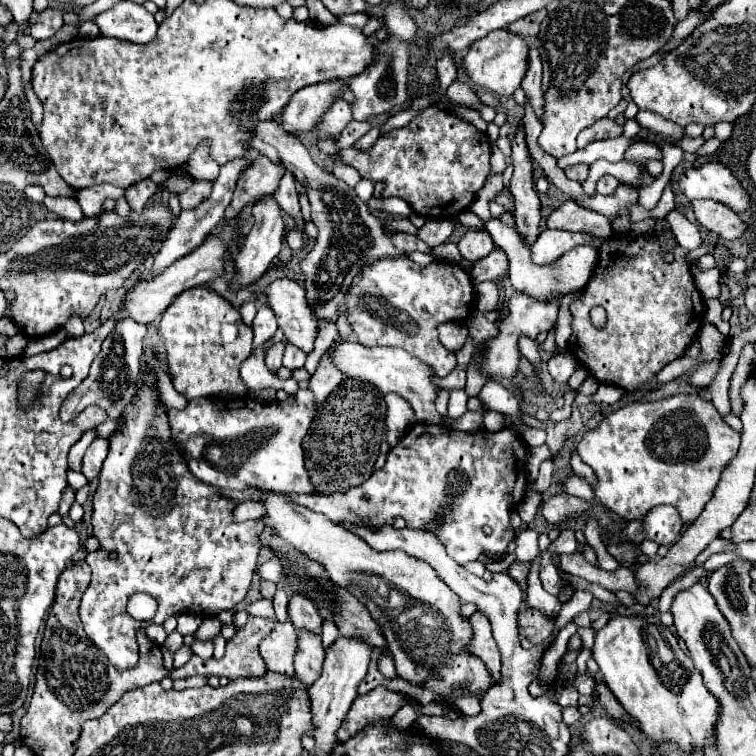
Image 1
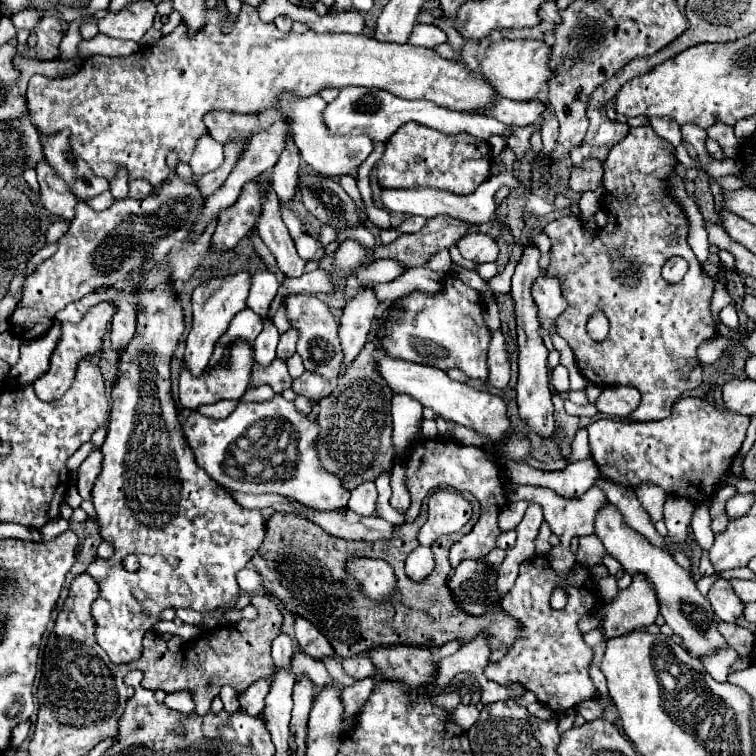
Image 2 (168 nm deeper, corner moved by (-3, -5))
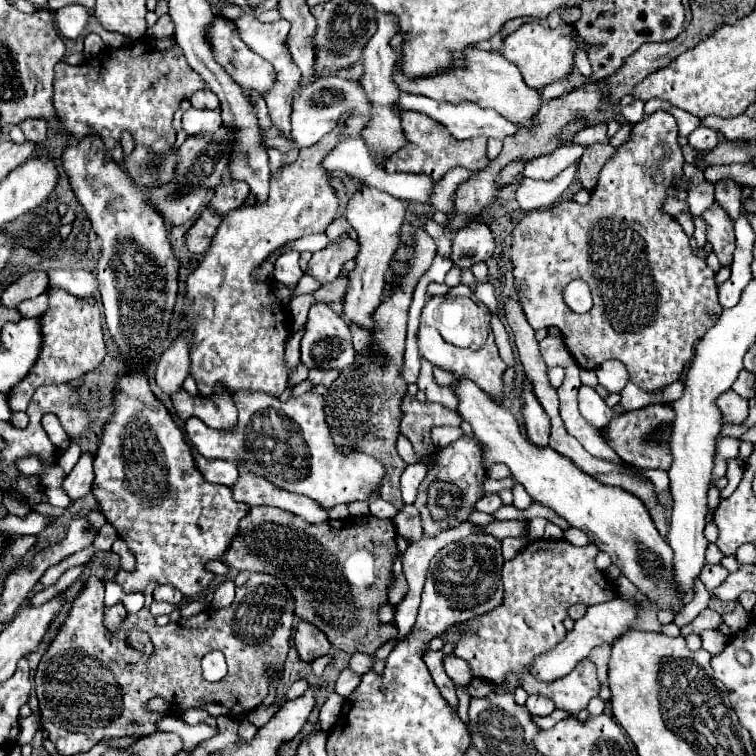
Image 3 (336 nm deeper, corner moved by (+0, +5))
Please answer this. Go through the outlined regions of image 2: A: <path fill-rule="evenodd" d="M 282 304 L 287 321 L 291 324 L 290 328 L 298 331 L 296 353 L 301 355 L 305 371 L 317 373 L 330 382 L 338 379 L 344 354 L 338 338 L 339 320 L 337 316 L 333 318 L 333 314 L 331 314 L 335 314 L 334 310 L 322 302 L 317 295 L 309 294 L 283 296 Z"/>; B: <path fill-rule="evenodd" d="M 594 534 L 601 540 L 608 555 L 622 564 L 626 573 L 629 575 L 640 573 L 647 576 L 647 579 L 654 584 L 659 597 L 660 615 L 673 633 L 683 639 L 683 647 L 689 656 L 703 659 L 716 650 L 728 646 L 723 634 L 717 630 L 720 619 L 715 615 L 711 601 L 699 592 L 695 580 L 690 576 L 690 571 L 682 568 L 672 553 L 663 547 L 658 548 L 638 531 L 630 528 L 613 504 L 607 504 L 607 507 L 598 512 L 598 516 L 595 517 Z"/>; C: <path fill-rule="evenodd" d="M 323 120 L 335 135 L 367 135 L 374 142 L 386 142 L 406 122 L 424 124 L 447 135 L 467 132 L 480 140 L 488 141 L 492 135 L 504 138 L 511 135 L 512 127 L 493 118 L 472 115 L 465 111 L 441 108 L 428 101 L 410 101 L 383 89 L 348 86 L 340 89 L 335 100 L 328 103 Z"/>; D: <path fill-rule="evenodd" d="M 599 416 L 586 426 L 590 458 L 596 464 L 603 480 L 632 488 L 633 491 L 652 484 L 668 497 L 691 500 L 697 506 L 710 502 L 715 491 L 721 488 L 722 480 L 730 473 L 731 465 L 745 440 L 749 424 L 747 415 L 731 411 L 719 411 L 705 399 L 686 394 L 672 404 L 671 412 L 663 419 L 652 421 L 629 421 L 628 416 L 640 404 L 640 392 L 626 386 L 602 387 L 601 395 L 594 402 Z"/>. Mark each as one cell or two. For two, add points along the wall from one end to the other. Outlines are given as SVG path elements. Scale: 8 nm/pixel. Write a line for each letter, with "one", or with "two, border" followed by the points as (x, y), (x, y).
A: one
B: one
C: one
D: two, border (599, 416), (618, 416), (627, 419)

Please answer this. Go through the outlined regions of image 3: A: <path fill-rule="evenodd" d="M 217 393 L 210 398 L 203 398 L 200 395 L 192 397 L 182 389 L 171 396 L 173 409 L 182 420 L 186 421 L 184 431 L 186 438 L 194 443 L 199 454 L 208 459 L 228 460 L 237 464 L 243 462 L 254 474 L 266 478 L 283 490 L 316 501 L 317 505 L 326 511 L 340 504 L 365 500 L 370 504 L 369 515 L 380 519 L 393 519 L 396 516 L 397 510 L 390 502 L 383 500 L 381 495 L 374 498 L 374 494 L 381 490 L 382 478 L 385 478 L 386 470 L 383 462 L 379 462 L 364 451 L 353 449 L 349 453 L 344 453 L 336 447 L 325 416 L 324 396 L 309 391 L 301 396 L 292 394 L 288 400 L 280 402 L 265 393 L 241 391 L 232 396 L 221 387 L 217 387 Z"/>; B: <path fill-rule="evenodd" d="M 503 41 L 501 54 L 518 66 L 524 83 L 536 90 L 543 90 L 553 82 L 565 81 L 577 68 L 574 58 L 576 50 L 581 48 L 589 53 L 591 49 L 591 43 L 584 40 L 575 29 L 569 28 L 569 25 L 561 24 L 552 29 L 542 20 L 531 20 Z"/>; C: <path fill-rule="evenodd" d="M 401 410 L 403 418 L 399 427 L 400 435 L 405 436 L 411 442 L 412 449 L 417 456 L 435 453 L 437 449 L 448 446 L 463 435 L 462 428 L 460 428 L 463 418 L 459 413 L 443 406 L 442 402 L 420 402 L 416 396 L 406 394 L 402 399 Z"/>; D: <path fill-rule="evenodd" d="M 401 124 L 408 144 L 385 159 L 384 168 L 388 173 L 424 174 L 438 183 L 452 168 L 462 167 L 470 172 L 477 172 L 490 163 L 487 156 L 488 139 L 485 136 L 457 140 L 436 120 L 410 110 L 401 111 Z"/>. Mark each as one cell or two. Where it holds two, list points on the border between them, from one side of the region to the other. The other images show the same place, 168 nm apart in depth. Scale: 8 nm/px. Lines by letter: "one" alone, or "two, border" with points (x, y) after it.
A: two, border (232, 396), (238, 414), (238, 422), (232, 430), (213, 429), (195, 416), (186, 421)
B: one
C: two, border (459, 426), (436, 425), (430, 431), (430, 438), (437, 448)
D: one

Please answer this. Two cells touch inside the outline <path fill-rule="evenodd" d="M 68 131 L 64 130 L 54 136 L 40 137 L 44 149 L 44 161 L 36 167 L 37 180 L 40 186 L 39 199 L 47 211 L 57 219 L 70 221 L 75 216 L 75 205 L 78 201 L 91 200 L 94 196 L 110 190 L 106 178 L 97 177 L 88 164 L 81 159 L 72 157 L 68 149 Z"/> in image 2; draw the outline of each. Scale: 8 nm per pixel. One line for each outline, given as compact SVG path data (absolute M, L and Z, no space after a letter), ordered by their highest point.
M64 130L54 136L40 137L44 159L51 165L55 175L68 185L72 195L80 202L110 190L110 180L95 176L88 164L72 157L68 149L68 135L68 131Z
M46 160L36 167L40 186L39 199L47 211L57 219L70 221L75 216L76 196L72 195L68 185L60 180Z

